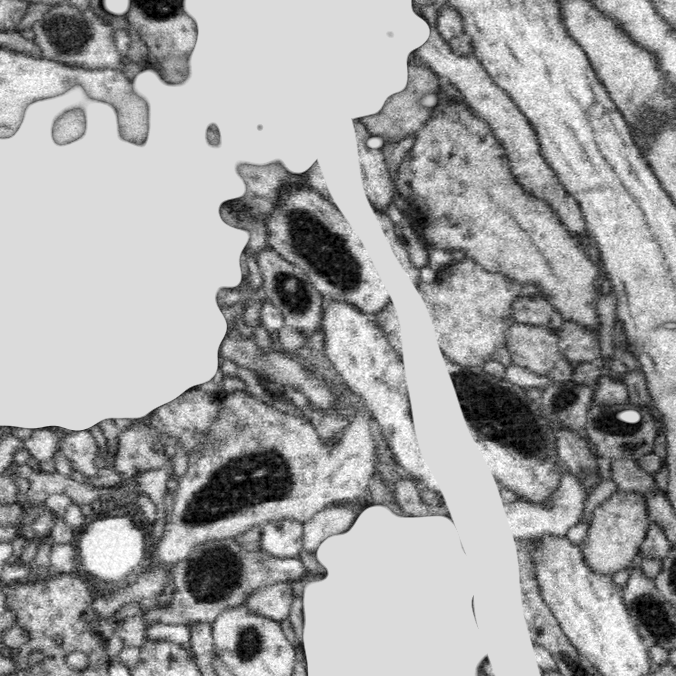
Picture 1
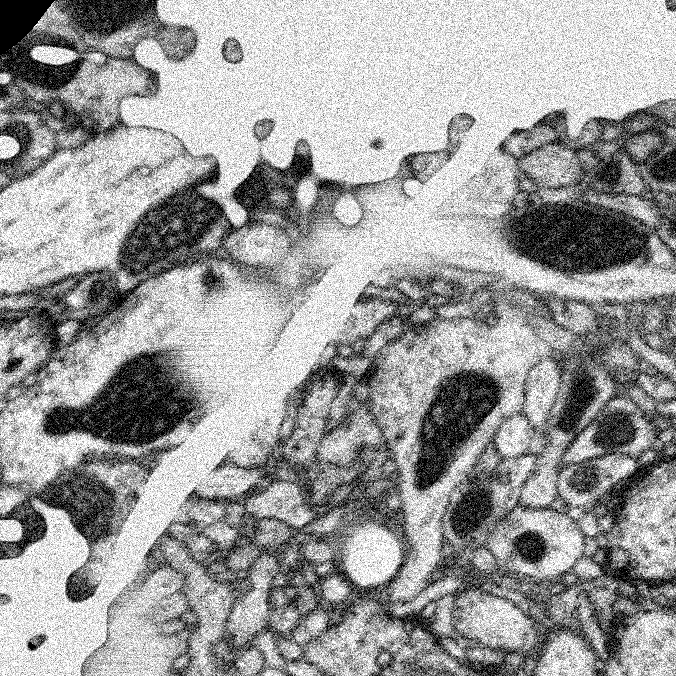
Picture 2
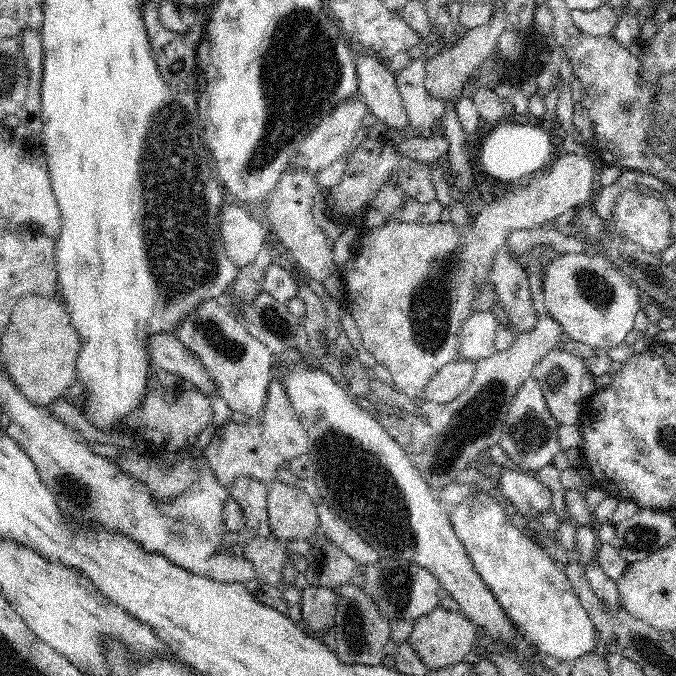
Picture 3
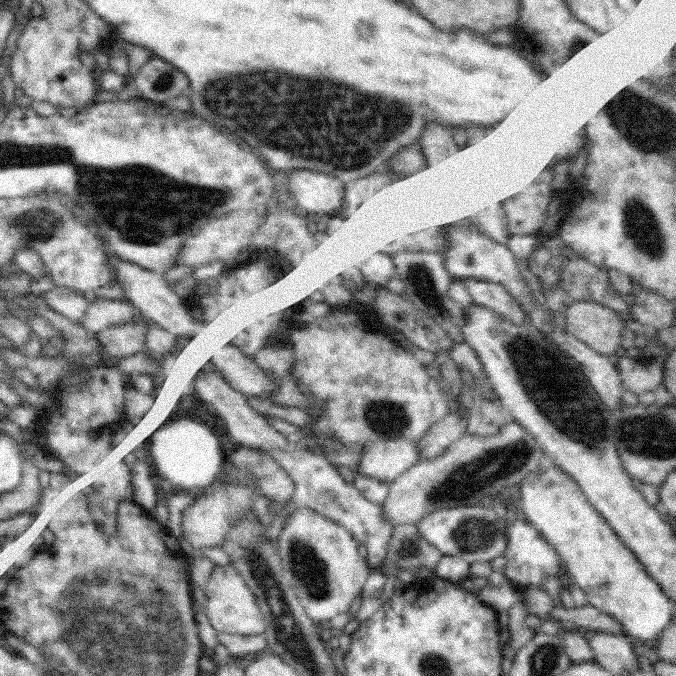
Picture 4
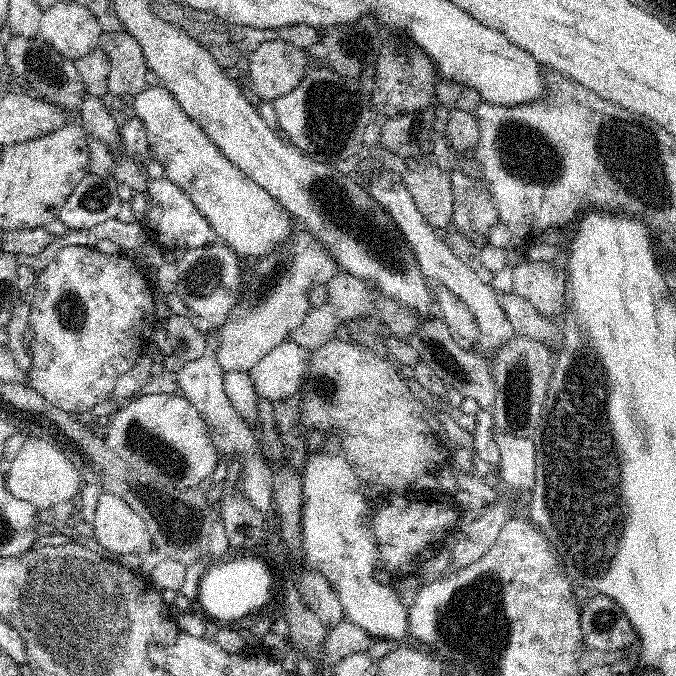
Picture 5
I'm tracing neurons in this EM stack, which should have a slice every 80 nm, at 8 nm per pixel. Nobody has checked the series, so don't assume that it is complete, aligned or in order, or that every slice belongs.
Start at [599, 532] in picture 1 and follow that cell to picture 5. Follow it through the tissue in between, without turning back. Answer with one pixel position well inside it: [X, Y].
[276, 67]

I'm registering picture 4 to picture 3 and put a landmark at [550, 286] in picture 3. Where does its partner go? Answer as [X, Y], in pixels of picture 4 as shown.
[320, 532]

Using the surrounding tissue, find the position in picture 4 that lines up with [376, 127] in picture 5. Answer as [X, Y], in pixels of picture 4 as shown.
[651, 387]

